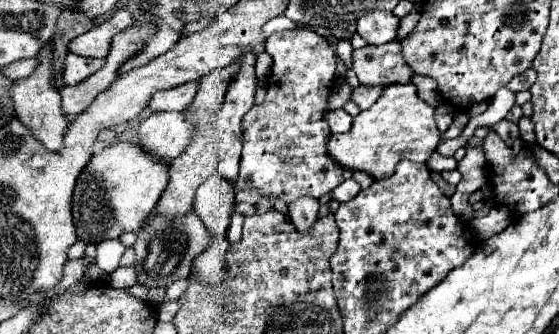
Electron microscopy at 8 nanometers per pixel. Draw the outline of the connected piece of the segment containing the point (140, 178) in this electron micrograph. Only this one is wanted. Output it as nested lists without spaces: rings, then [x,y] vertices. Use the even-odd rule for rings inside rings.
[[[120,139],[94,153],[78,175],[72,195],[72,215],[76,233],[86,243],[116,239],[122,233],[138,231],[142,219],[154,211],[160,195],[168,185],[168,165],[152,159],[152,155],[136,141]]]

